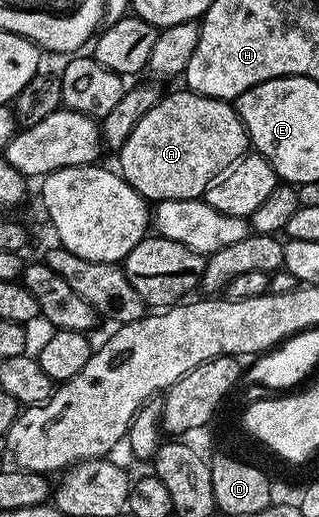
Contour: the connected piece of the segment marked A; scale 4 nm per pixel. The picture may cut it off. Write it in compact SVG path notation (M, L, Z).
M180 89L175 91L172 95L164 94L157 105L153 105L153 109L149 109L149 113L145 113L145 117L141 117L141 121L137 121L137 125L129 133L129 137L125 141L125 145L117 153L119 159L119 166L117 171L122 175L125 182L127 182L133 189L137 189L137 193L141 193L144 199L148 201L158 201L161 199L197 199L206 192L207 188L212 183L216 182L228 169L235 166L244 155L248 154L249 140L247 137L247 130L241 121L239 112L235 110L234 106L228 100L214 99L213 97L205 97L199 95L195 91Z

